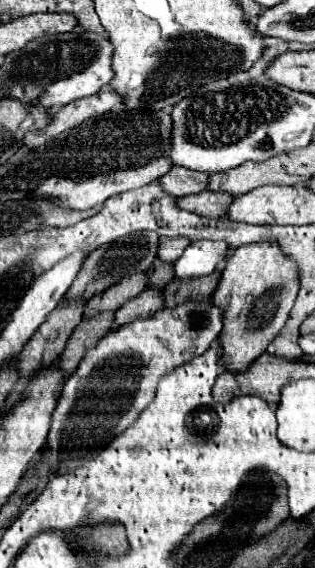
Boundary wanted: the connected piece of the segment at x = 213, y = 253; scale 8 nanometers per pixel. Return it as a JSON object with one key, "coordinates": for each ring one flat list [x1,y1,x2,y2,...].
{"coordinates":[[193,241,175,261,177,279,195,279,215,271,215,265,227,257,227,243,223,241]]}

